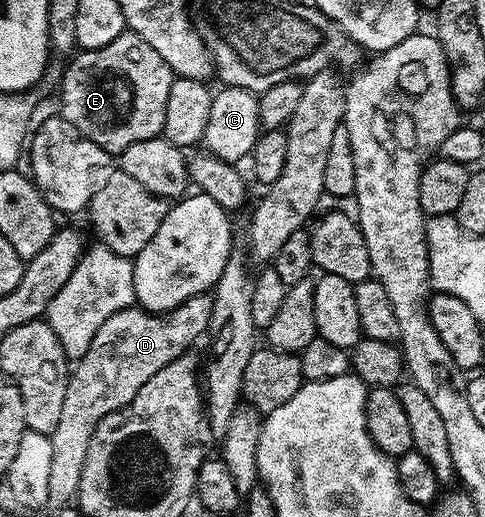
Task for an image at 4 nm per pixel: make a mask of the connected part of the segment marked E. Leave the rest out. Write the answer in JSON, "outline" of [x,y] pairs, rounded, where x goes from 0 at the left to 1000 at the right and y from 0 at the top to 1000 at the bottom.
{"outline":[[[256,58],[241,74],[233,74],[233,81],[225,81],[225,89],[165,99],[146,120],[146,132],[128,133],[118,191],[126,203],[126,222],[140,230],[175,269],[196,275],[208,290],[243,298],[274,282],[274,275],[299,275],[334,257],[340,197],[348,197],[357,141],[340,124],[340,114],[332,112],[324,97],[315,97],[297,74],[278,62]]]}

